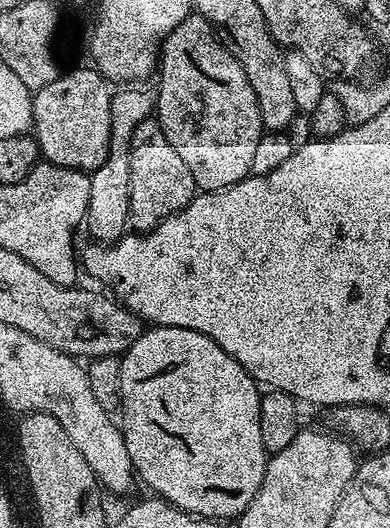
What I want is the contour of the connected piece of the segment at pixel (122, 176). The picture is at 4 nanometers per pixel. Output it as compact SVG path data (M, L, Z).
M124 84L112 95L110 104L110 148L106 160L90 174L90 204L86 230L95 241L102 243L117 242L129 229L130 212L130 136L142 120L153 117L154 94L151 89L143 90L140 84Z

